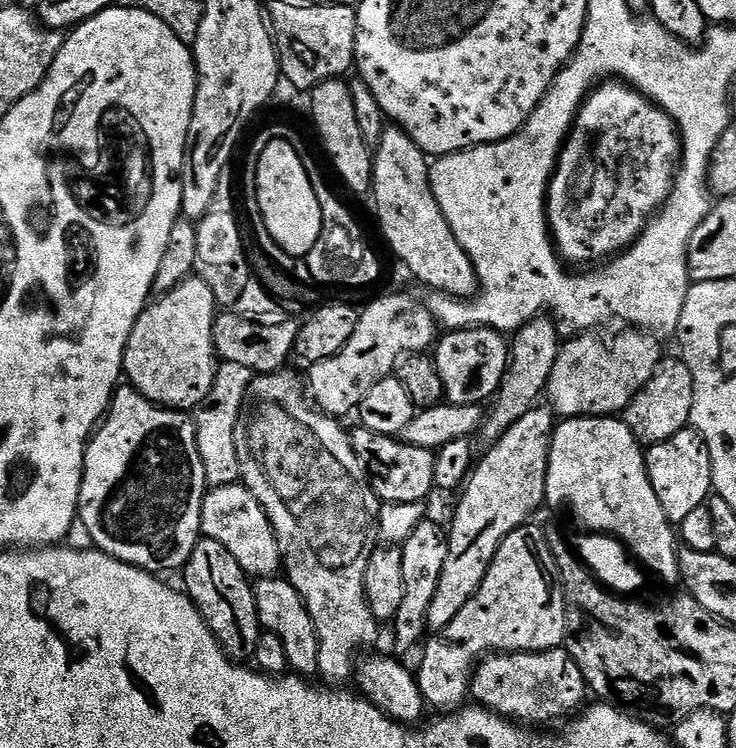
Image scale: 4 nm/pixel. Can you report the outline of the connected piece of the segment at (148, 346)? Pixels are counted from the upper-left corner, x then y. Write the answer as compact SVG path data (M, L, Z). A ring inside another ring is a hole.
M199 278L183 280L177 288L155 302L149 303L136 319L124 351L123 375L127 383L152 404L188 414L206 398L214 382L218 357L212 345L212 328L216 325L218 305L206 284Z

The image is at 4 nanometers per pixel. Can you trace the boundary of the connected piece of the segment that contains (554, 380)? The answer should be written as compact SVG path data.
M580 334L568 345L561 347L556 353L554 370L548 379L548 390L546 393L547 403L551 411L560 418L575 418L578 416L603 416L605 418L615 417L623 413L628 403L650 382L658 363L656 348L645 335L632 334L636 336L620 336L613 342L612 348L603 348L596 340L591 340L591 335Z

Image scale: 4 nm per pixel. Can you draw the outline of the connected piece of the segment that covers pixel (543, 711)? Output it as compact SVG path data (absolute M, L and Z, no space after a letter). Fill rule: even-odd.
M563 647L548 652L489 654L470 676L470 696L479 707L532 730L575 717L585 703L584 692L586 696L584 676Z

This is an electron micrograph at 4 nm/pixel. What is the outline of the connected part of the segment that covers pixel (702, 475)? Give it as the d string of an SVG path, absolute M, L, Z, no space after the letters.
M691 430L674 434L674 438L666 438L666 442L651 445L644 452L644 466L648 471L649 486L657 498L662 514L668 523L678 526L682 518L692 511L705 507L708 492L713 491L712 471L708 461L708 453L704 451L704 443Z

